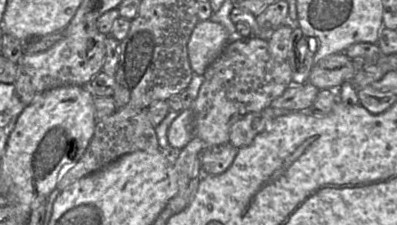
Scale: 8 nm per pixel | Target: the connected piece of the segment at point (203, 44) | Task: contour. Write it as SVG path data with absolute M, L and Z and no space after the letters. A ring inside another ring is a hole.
M211 19L199 20L187 45L193 73L203 75L228 42L228 32L222 24Z

